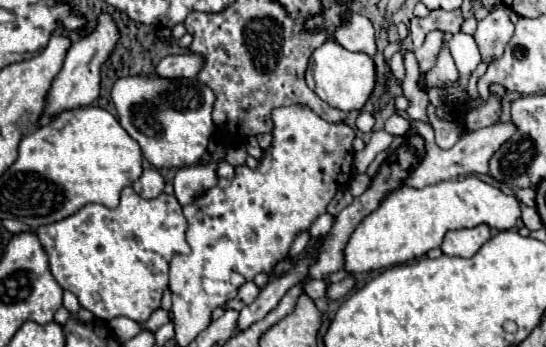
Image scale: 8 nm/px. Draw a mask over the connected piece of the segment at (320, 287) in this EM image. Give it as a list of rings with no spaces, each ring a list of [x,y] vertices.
[[[308,280],[304,282],[304,294],[308,294],[312,300],[326,300],[326,284],[322,280]]]

